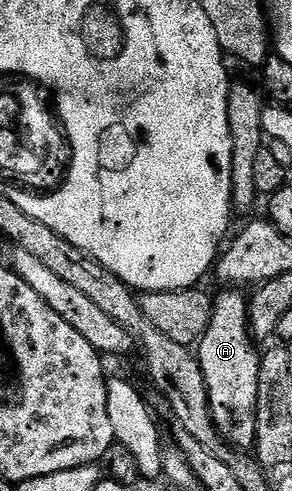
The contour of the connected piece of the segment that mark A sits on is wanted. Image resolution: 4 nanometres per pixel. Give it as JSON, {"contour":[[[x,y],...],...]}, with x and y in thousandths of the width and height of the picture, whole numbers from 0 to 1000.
{"contour":[[[757,591],[729,613],[709,672],[668,709],[709,778],[716,835],[757,894],[812,916],[853,916],[880,900],[880,813],[897,719],[853,674],[853,615],[825,591]]]}

